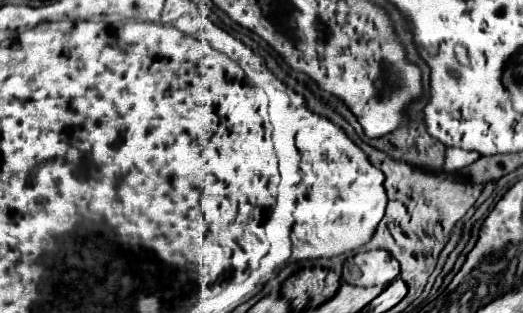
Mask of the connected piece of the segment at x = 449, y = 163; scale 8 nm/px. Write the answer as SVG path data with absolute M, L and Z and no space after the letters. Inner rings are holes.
M450 147L446 151L446 163L444 163L444 171L452 173L452 171L458 171L458 169L464 169L468 167L470 163L474 163L480 155L474 153L474 151L464 151L464 149L458 149L458 147Z

